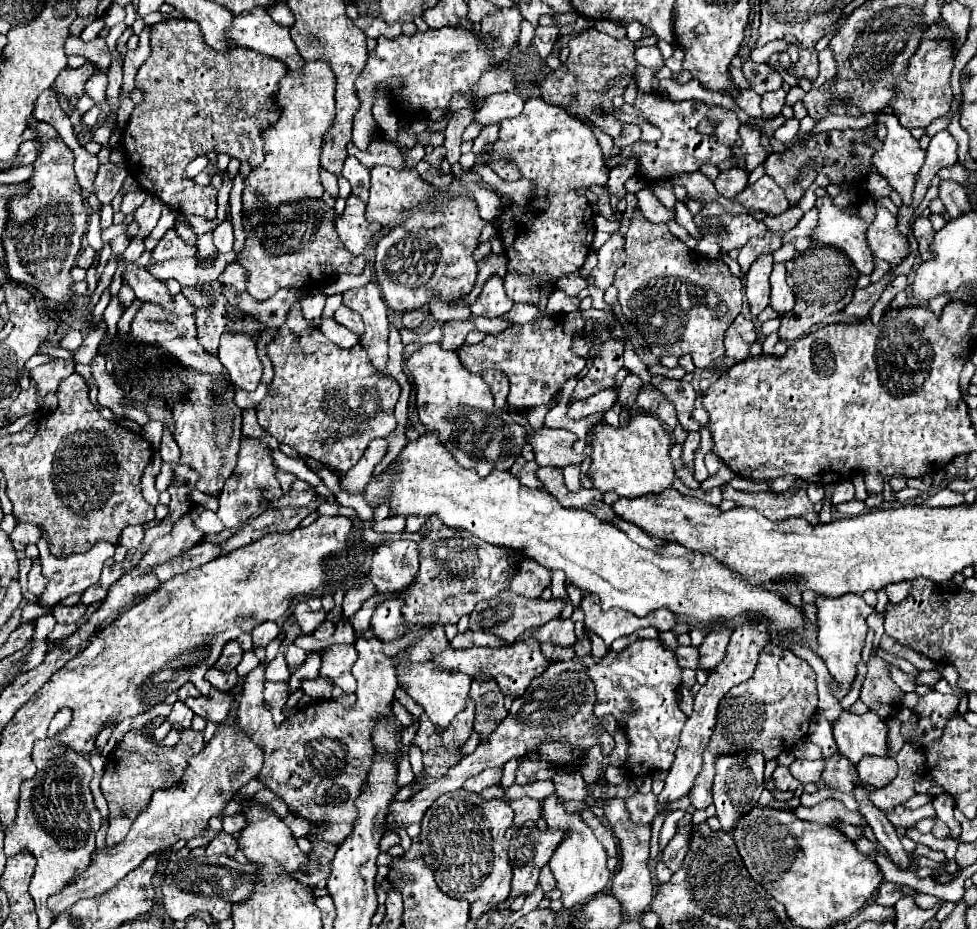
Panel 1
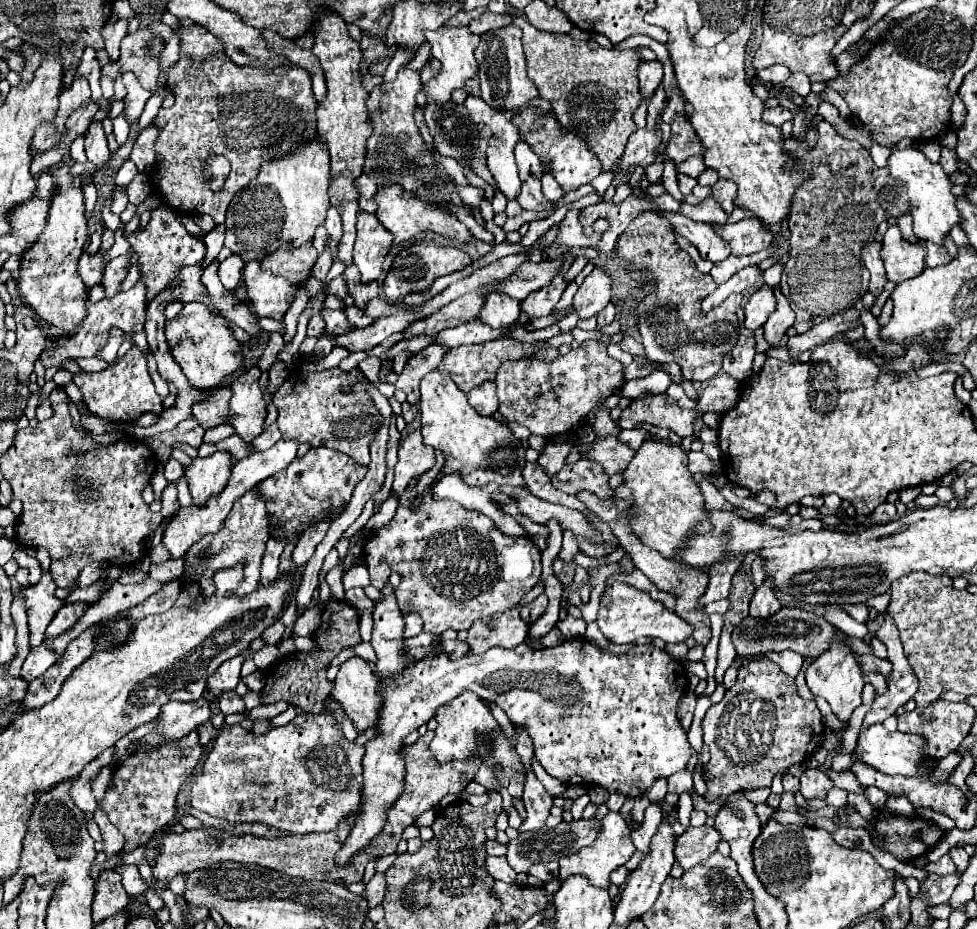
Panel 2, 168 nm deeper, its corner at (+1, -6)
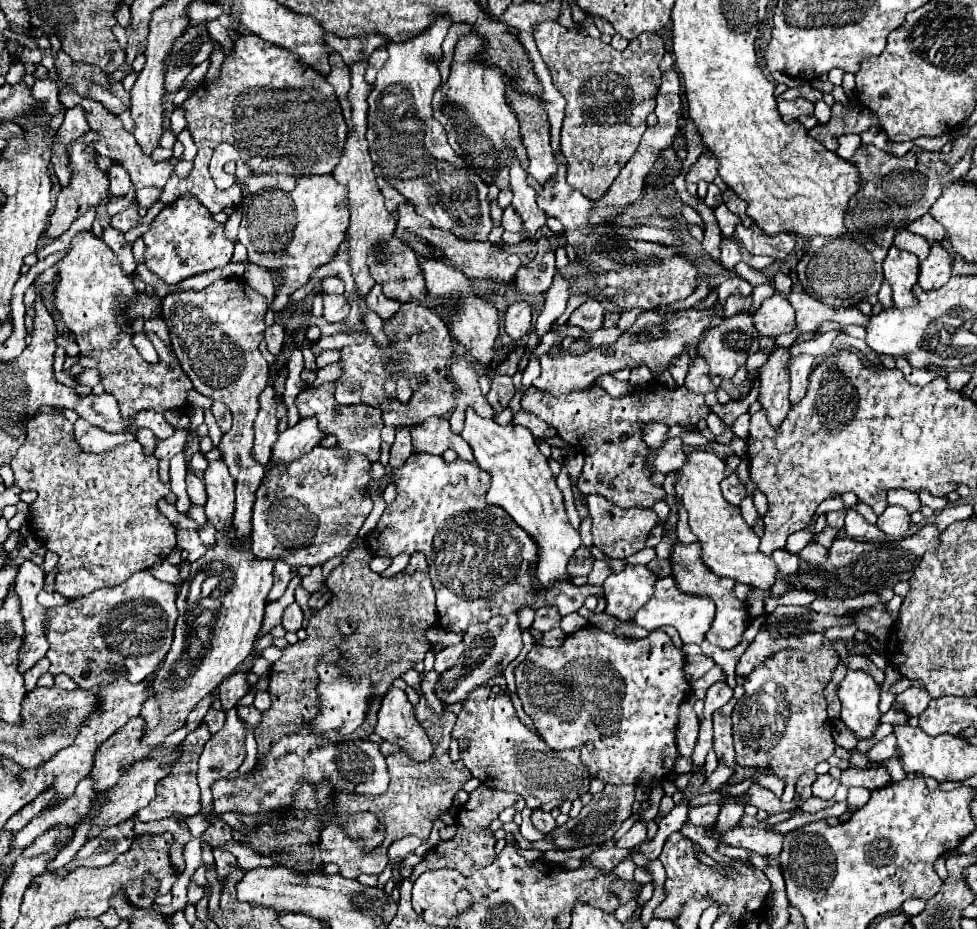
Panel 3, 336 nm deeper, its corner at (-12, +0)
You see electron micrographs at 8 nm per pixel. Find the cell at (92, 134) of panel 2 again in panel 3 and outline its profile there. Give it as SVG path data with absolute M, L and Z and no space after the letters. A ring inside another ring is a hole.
M113 162L109 168L107 168L107 176L109 176L109 190L113 196L125 196L129 186L131 186L131 178L127 174L127 170L123 168L121 162Z

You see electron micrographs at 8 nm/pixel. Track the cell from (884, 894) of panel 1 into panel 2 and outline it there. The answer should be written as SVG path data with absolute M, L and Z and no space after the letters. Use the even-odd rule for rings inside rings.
M930 874L928 880L924 882L926 886L926 894L930 900L930 904L944 904L950 900L952 892L956 890L956 884L960 882L960 874L948 874L948 876L938 876L938 874Z

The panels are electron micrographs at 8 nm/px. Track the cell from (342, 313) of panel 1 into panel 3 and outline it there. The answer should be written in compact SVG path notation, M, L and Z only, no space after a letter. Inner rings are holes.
M323 294L323 302L325 302L325 310L323 310L323 318L327 322L343 322L343 318L347 318L347 310L351 306L347 306L347 300L343 296L329 296Z

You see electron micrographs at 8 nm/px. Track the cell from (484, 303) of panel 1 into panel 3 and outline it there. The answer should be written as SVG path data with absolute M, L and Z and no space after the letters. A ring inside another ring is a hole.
M515 302L507 308L505 312L505 332L515 340L519 342L521 336L525 336L531 328L531 318L533 318L533 312L531 312L531 306L527 302Z

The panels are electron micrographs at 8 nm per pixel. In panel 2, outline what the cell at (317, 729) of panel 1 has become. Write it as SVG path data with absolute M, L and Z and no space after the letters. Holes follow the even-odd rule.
M298 714L286 726L278 726L264 736L254 736L242 726L222 726L214 748L208 754L202 774L196 776L190 794L190 806L210 816L218 816L232 826L262 822L276 830L292 834L328 832L354 808L362 798L362 756L364 748L348 742L336 726L332 714Z

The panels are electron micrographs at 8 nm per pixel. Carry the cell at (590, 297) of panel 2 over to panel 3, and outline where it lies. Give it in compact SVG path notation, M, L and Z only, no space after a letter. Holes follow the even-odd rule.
M593 296L571 314L567 324L579 326L579 328L591 332L591 330L599 330L603 326L603 318L605 318L605 306L601 300L597 300Z

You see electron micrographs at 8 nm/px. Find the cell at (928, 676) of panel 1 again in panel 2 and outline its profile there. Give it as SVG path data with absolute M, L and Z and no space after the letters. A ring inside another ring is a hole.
M888 610L884 612L884 624L878 628L876 636L888 648L888 660L892 664L892 672L890 672L890 678L886 678L888 690L874 700L874 704L872 704L870 712L866 714L864 724L860 728L862 732L866 728L870 728L872 724L884 722L892 714L896 714L896 710L912 699L919 687L919 681L904 656L902 646L900 646L898 628L896 628L894 620L888 616Z

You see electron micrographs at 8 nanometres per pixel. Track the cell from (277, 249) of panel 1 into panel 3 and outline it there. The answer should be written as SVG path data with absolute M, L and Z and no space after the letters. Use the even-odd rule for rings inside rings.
M377 284L367 292L365 302L367 302L367 306L369 306L373 312L377 312L377 314L379 314L381 318L385 318L385 320L391 318L391 316L399 310L399 306L401 306L401 302L395 302L395 298L387 298Z

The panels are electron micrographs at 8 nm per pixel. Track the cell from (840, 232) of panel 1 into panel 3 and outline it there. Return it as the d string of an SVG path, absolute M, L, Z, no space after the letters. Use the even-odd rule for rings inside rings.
M895 246L889 248L889 254L883 262L883 274L891 286L895 308L909 308L915 304L911 288L917 282L917 272L919 272L919 260L915 254L899 250Z

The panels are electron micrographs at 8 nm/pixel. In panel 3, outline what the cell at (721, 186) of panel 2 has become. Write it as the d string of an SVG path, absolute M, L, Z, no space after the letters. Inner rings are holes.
M725 190L723 192L723 202L727 204L727 208L733 212L733 214L737 214L739 218L741 218L741 222L745 224L745 226L749 226L753 220L747 216L747 202L743 202L733 190Z

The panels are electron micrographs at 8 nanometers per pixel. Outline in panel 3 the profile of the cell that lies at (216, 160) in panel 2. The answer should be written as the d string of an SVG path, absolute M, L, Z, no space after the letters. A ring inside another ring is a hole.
M219 144L213 152L211 164L209 164L211 178L217 182L217 188L226 190L235 182L241 184L245 196L241 204L241 226L239 226L239 242L247 248L249 262L263 266L263 268L283 268L279 286L275 290L275 300L271 308L275 312L283 310L289 302L289 296L301 288L311 274L327 264L339 244L345 240L345 232L349 226L349 210L347 210L347 186L335 182L331 174L321 176L271 176L271 174L255 174L241 158L236 148L231 144Z

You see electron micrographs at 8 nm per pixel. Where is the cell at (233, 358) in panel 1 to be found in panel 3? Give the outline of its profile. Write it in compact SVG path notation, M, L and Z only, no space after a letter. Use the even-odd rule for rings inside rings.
M271 384L265 386L263 394L259 396L259 414L253 424L255 442L253 442L253 456L257 462L267 464L271 458L271 450L279 438L277 432L277 404L275 404L275 390Z

